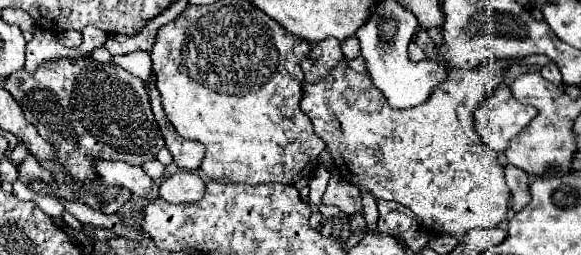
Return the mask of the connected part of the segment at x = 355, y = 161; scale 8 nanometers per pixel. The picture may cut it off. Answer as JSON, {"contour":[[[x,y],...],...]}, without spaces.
{"contour":[[[489,59],[485,63],[481,63],[479,67],[475,69],[451,69],[449,71],[449,79],[441,85],[437,85],[437,91],[433,95],[433,99],[429,99],[427,103],[421,103],[421,107],[411,107],[411,109],[393,109],[389,107],[389,103],[383,99],[383,95],[373,87],[371,79],[367,73],[355,73],[353,69],[347,67],[347,61],[341,61],[337,65],[335,71],[331,71],[321,83],[315,83],[315,85],[303,85],[303,99],[301,99],[301,109],[303,113],[309,115],[311,123],[313,123],[313,131],[325,141],[329,153],[333,155],[333,161],[339,169],[339,173],[353,185],[359,185],[359,187],[367,187],[375,199],[393,199],[397,203],[403,203],[405,207],[409,207],[415,215],[417,215],[417,221],[423,223],[425,227],[433,229],[433,231],[439,231],[439,233],[449,233],[449,235],[457,235],[457,233],[467,233],[469,229],[487,229],[487,227],[497,227],[501,225],[505,219],[507,219],[507,211],[509,211],[509,187],[505,183],[505,175],[503,175],[503,165],[499,165],[497,161],[497,155],[493,151],[489,151],[489,147],[485,147],[485,143],[481,143],[479,135],[477,135],[477,129],[473,125],[473,111],[477,109],[477,105],[481,103],[481,99],[485,99],[499,83],[501,83],[501,77],[503,77],[503,71],[505,71],[507,63],[505,59]]]}

